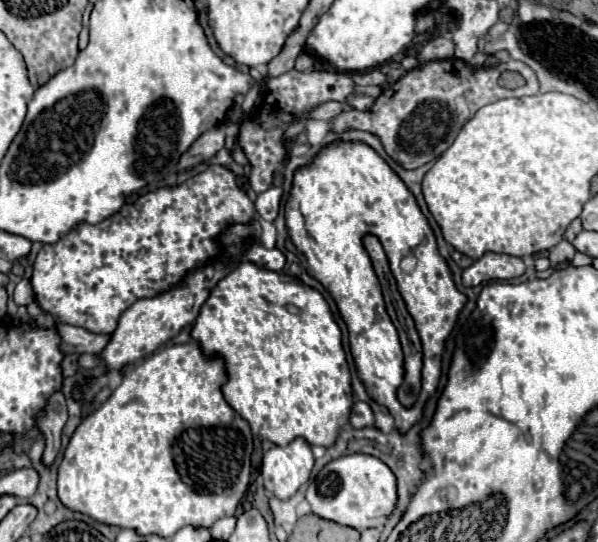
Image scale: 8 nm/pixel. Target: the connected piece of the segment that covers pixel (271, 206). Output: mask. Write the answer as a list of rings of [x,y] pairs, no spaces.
[[[269,187],[267,191],[259,193],[255,199],[255,209],[257,215],[265,221],[273,221],[279,211],[279,201],[281,201],[281,189],[279,187]]]

